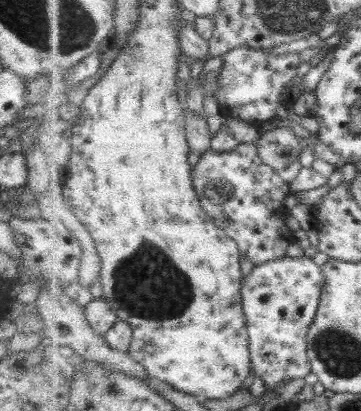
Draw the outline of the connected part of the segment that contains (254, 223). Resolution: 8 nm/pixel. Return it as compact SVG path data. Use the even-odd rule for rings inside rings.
M240 143L233 151L209 149L200 155L193 167L193 174L194 188L203 209L219 229L238 242L242 255L253 265L287 256L288 247L297 241L285 223L285 217L290 213L283 204L285 197L291 194L289 183L273 167L263 163L255 144ZM221 179L232 185L233 193L213 186Z

